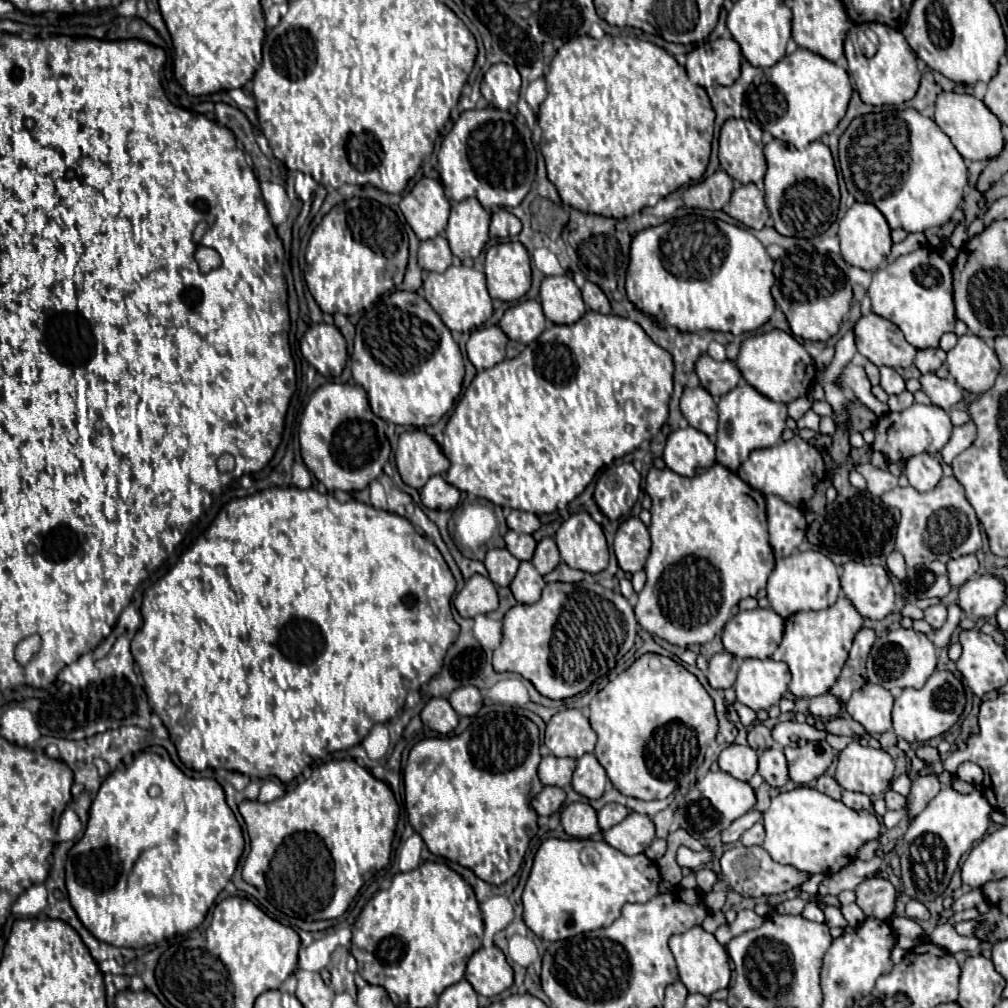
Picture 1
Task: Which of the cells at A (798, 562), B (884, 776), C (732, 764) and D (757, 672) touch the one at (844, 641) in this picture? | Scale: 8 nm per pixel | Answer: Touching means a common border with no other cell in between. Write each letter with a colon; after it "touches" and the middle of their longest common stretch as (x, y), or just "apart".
A: touches (814, 610)
B: apart
C: apart
D: touches (788, 669)

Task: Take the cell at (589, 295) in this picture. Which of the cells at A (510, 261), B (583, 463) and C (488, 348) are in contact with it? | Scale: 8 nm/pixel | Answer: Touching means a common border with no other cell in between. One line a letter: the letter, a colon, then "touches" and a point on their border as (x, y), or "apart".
A: apart
B: touches (598, 311)
C: apart

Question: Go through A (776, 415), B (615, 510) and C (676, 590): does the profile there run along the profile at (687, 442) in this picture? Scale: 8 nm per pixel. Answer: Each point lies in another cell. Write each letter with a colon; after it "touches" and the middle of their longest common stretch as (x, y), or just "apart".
A: touches (715, 451)
B: apart
C: touches (689, 476)

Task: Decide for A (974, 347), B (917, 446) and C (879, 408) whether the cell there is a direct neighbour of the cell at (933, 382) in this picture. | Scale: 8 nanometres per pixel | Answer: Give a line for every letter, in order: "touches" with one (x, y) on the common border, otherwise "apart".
A: touches (955, 380)
B: touches (939, 406)
C: apart

